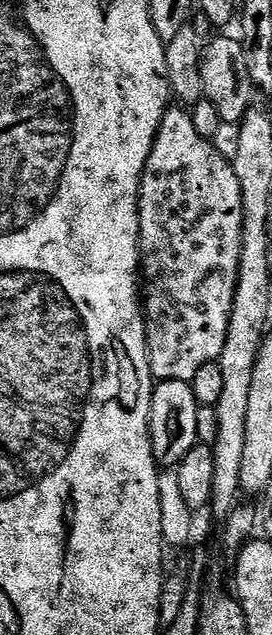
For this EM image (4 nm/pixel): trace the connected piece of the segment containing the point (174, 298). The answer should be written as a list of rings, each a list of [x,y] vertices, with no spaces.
[[[166,108],[151,155],[141,173],[141,194],[137,197],[141,228],[139,273],[143,278],[149,371],[157,381],[192,382],[202,370],[218,360],[227,339],[229,313],[240,267],[244,205],[239,179],[230,158],[225,158],[197,130],[188,108],[179,108]]]

